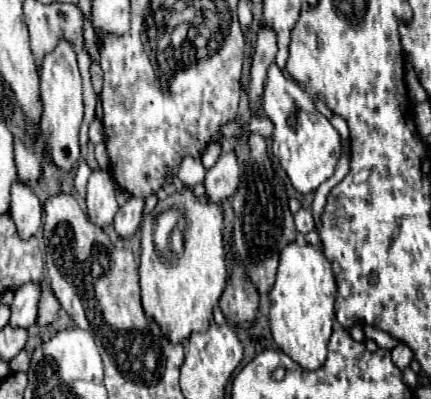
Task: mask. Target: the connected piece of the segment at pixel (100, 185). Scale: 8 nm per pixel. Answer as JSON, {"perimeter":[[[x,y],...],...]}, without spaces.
{"perimeter":[[[96,168],[92,172],[88,180],[86,206],[88,206],[88,218],[96,226],[104,228],[114,220],[118,204],[116,204],[116,184],[114,178],[110,176],[110,170]]]}

